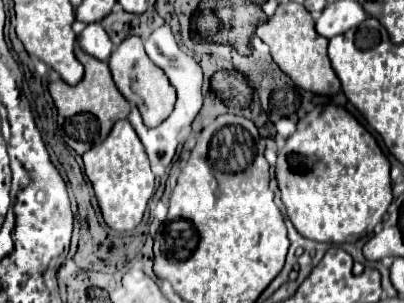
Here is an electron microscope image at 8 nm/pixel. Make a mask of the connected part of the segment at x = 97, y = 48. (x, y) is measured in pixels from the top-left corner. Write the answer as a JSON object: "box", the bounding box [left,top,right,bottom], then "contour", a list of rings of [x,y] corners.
{"box":[77,23,113,61],"contour":[[[89,23],[77,37],[77,43],[81,45],[81,49],[85,49],[85,53],[89,53],[91,57],[95,57],[99,61],[107,61],[111,55],[111,49],[113,49],[101,23]]]}

